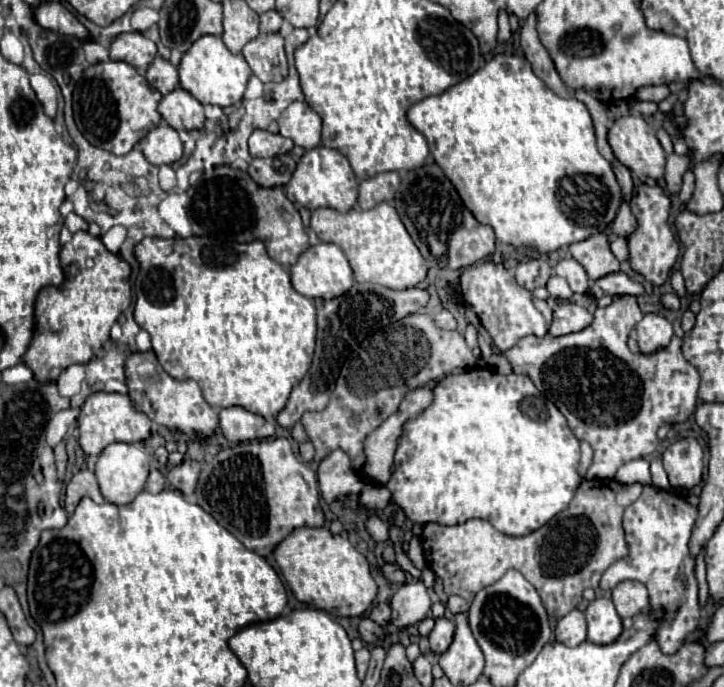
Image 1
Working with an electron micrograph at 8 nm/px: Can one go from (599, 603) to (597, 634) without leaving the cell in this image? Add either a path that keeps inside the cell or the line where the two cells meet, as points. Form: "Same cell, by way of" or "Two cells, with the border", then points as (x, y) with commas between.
Same cell, by way of (600, 626)

